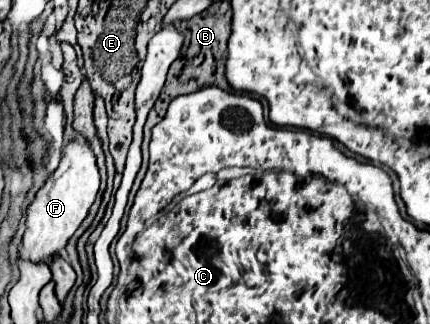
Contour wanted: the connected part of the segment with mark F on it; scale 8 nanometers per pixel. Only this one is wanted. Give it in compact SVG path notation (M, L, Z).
M79 136L77 140L69 142L63 148L59 168L51 174L47 184L37 192L33 204L27 208L27 230L23 234L23 246L21 246L23 258L35 264L39 262L51 264L51 260L59 256L61 250L65 250L69 238L87 218L89 208L95 202L97 190L99 190L99 170L95 164L95 156L89 144Z

